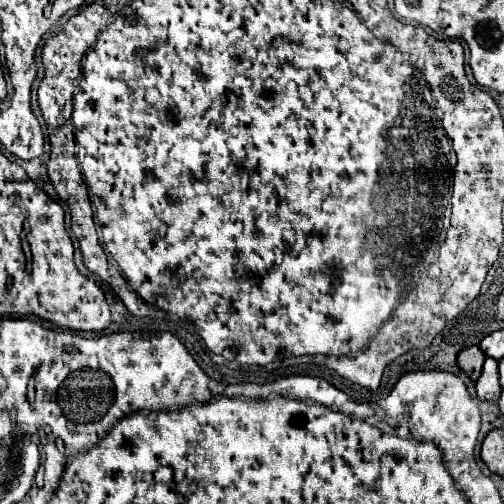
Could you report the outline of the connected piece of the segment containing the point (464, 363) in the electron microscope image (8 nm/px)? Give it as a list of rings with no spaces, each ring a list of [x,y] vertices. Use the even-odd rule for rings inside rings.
[[[467,347],[457,355],[457,365],[467,373],[469,379],[477,379],[481,375],[481,367],[485,361],[485,353],[479,347]]]

